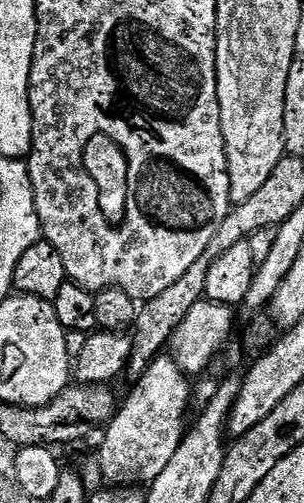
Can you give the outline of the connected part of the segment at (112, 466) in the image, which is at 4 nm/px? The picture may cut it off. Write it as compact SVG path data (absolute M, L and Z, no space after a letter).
M162 354L155 358L152 365L146 369L145 376L137 381L136 387L124 398L118 413L105 429L102 448L98 452L103 479L116 486L140 486L154 481L156 476L164 472L168 461L172 460L176 448L182 442L182 436L186 430L183 420L186 416L188 406L192 404L192 386L188 384L189 377L186 372L180 370L178 363L173 357Z

